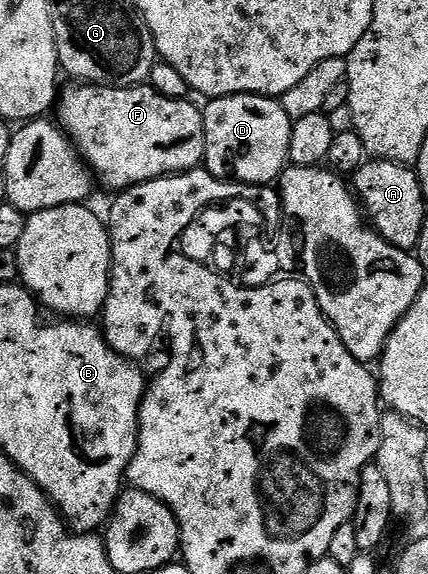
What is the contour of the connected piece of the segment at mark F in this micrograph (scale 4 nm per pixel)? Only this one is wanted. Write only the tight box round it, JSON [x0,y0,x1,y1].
[58,84,204,192]

